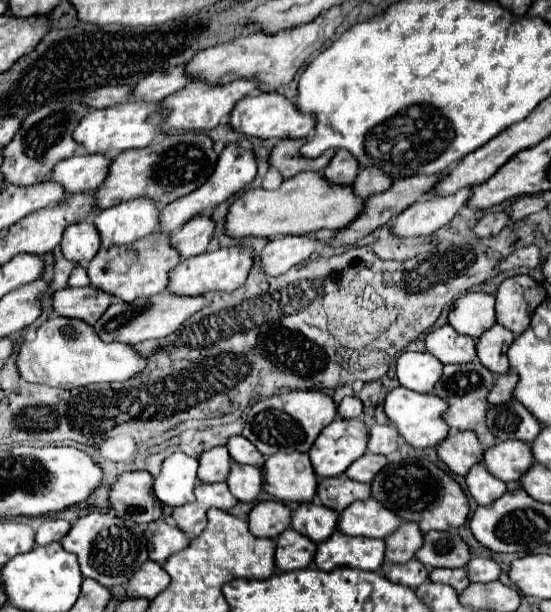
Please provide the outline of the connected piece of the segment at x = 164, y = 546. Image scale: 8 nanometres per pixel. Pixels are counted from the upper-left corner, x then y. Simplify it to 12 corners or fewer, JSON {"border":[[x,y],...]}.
{"border":[[165,521],[151,523],[149,559],[163,565],[189,545],[189,537]]}

